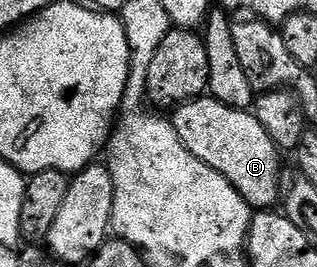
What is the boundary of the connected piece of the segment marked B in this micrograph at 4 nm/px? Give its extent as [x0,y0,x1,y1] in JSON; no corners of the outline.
[171,97,283,212]

